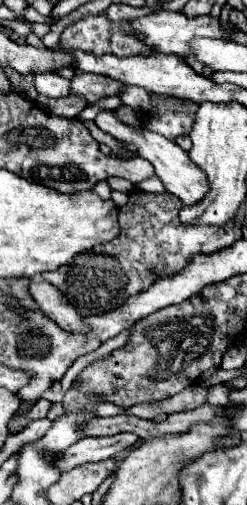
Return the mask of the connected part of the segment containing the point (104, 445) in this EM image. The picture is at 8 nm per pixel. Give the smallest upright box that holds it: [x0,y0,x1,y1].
[58,434,138,472]

